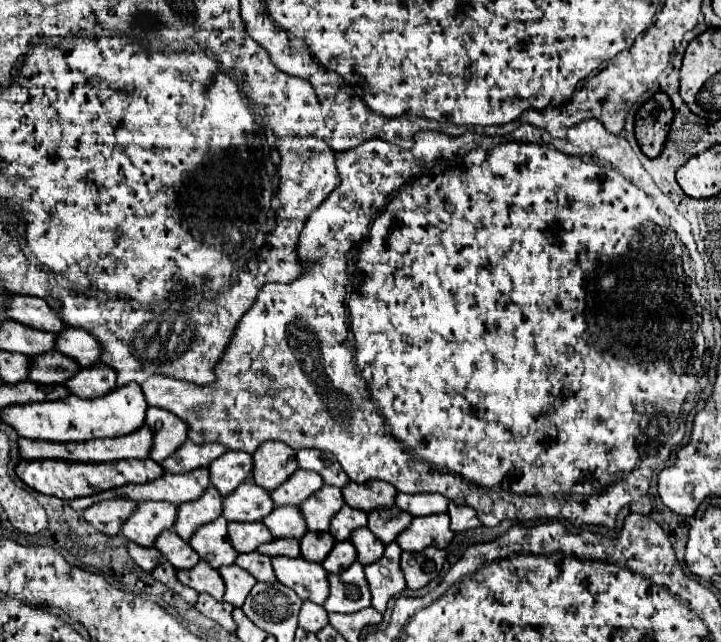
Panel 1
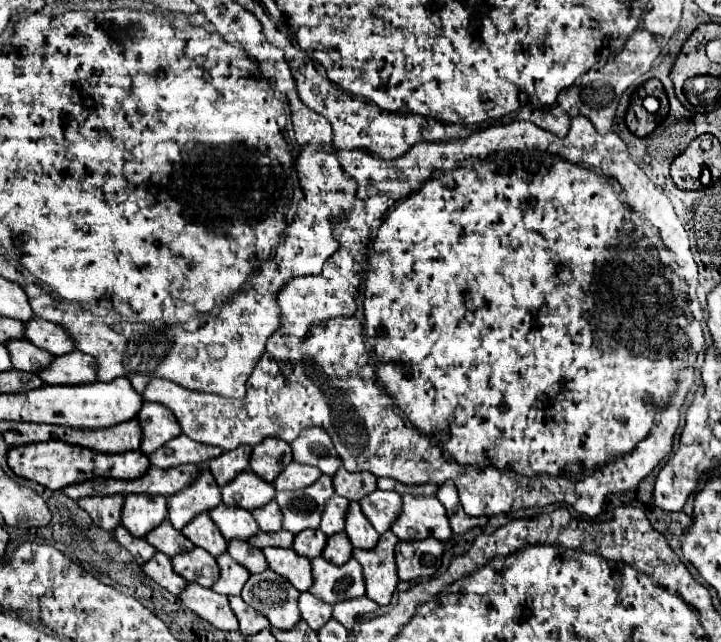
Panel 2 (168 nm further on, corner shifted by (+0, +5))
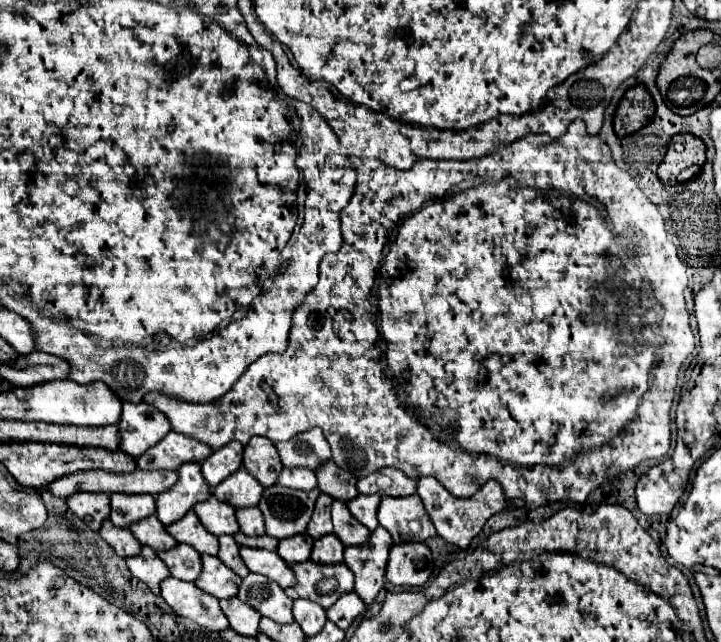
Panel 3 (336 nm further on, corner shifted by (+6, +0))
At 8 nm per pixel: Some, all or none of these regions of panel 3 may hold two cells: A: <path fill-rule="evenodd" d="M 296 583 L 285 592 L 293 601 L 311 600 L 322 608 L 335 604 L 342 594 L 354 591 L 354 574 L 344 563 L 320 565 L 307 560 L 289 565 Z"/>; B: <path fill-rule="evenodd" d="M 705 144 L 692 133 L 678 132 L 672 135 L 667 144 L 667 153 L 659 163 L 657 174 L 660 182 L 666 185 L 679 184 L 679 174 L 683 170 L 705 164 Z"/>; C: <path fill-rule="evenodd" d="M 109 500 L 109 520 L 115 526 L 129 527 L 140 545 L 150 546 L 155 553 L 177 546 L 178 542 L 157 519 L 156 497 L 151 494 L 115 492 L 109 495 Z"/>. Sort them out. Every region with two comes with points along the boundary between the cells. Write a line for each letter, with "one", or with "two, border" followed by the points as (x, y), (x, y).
A: one
B: one
C: two, border (155, 515), (143, 517), (128, 526)

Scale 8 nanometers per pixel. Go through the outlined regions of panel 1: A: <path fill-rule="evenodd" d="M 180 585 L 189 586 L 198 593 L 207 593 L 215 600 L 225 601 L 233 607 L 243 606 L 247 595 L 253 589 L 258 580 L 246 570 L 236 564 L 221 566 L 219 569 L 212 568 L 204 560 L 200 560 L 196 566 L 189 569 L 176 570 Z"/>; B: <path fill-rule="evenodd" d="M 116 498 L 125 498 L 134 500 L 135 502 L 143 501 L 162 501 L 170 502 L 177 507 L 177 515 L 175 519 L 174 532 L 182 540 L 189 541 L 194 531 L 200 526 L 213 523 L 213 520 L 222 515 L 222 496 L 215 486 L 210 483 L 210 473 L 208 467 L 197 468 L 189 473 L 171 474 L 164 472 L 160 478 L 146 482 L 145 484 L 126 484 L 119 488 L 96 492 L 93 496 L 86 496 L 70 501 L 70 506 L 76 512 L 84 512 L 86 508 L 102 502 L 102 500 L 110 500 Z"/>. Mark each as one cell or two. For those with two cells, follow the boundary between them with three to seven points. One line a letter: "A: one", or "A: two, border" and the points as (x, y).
A: two, border (218, 569), (224, 585), (222, 600)
B: two, border (210, 483), (199, 497), (191, 501), (185, 501), (177, 507)

